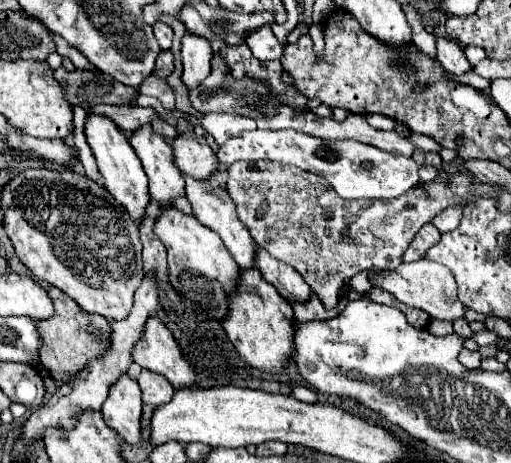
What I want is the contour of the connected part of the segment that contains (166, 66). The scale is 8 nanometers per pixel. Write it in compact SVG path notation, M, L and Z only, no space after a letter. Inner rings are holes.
M163 50L155 62L155 70L153 70L153 76L155 78L161 78L161 80L167 80L167 76L173 72L173 54L171 50Z

